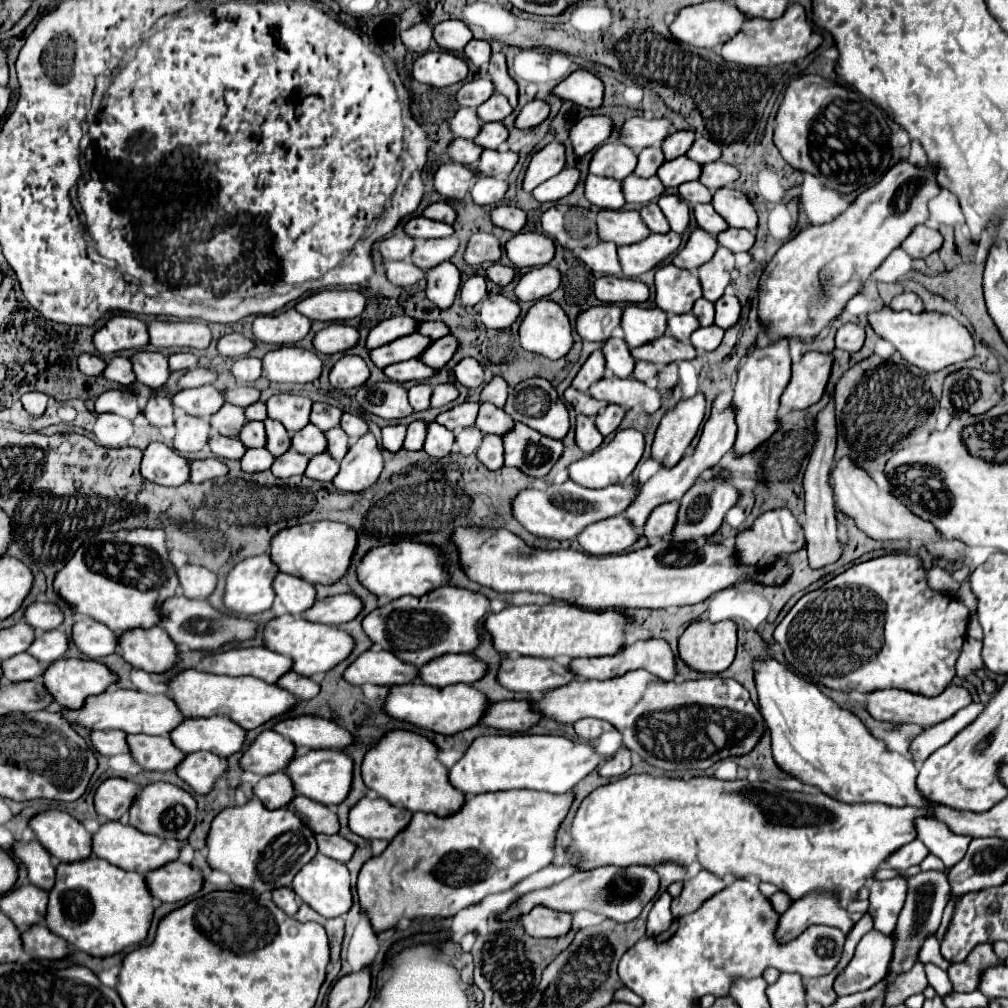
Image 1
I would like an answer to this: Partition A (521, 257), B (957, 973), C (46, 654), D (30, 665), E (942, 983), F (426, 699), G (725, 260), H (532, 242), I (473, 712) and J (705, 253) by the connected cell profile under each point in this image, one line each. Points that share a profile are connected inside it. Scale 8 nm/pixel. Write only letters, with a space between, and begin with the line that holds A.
A H
B
C
D
E
F I
G
J

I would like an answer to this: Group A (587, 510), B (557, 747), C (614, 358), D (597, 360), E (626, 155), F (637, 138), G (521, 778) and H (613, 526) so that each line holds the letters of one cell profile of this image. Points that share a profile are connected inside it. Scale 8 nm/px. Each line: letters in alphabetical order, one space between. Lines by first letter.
A
B G
C
D
E
F
H

